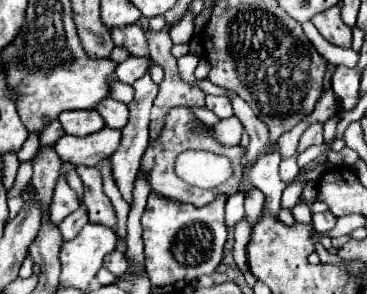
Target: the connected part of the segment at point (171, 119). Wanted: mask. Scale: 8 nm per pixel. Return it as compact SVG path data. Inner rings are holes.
M176 107L172 109L168 115L166 115L166 125L164 125L164 131L160 135L160 139L146 149L144 157L142 157L142 167L144 171L148 173L148 181L152 185L152 191L168 197L168 199L178 199L182 203L192 203L194 207L204 207L208 205L210 201L214 201L214 197L220 197L220 195L226 195L226 197L232 197L234 193L238 193L238 185L240 185L240 173L242 173L242 163L240 163L240 157L244 153L244 147L242 145L236 145L236 147L224 147L224 145L218 145L218 141L214 141L214 137L210 137L210 133L194 133L194 125L200 125L202 121L192 113L190 107ZM190 149L198 149L198 151L212 151L216 155L226 155L228 159L232 159L234 163L234 177L228 179L220 189L212 189L212 191L206 191L206 189L198 189L198 187L192 187L188 183L184 183L182 179L178 179L178 175L174 173L174 161L176 157L182 153L182 151L190 151Z

